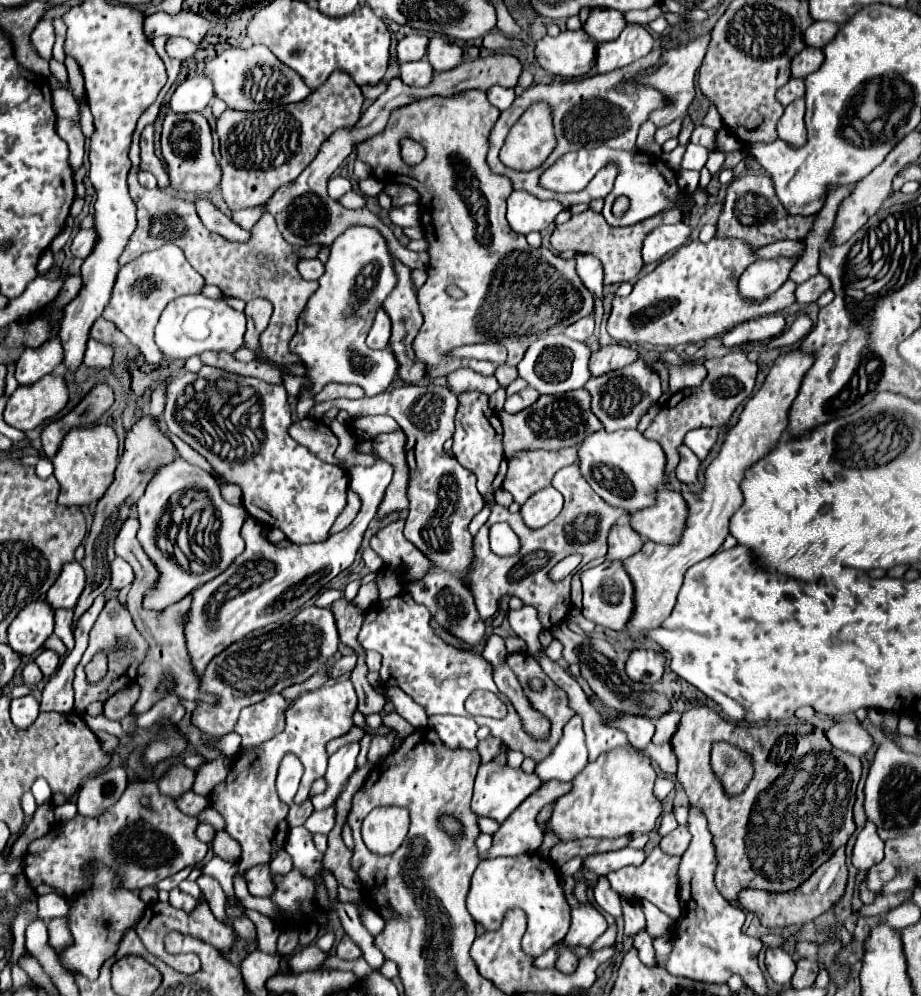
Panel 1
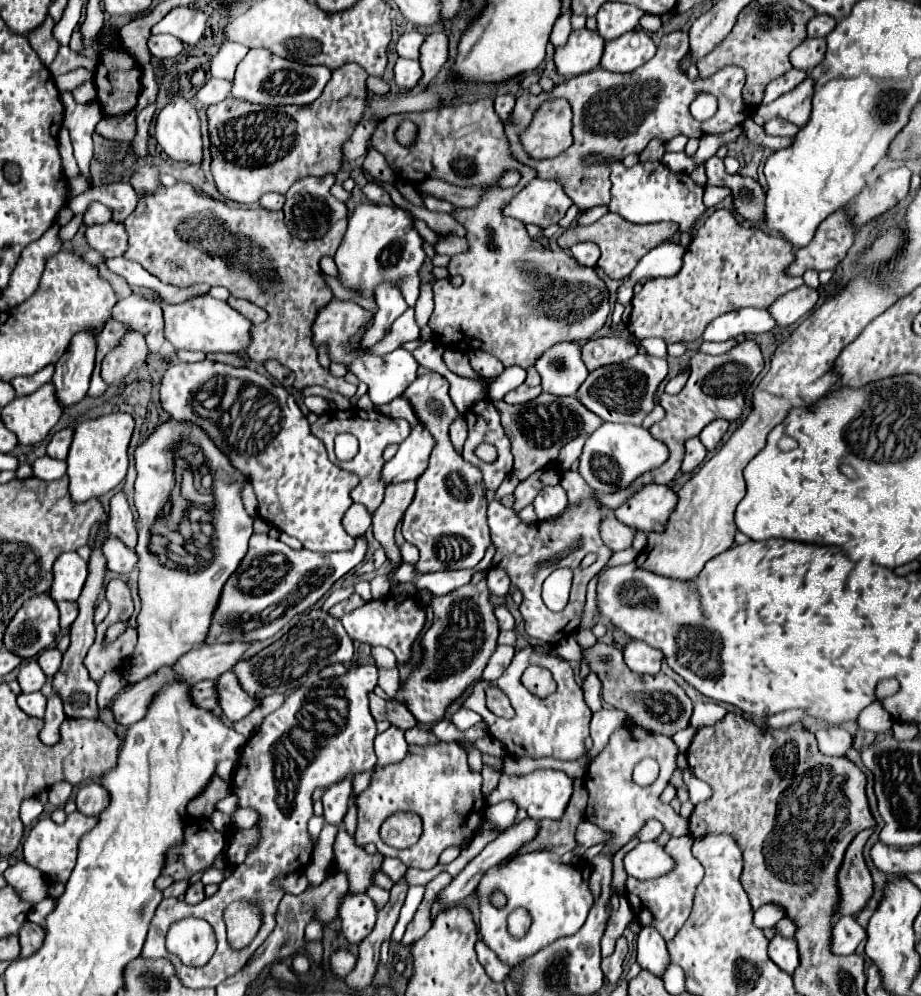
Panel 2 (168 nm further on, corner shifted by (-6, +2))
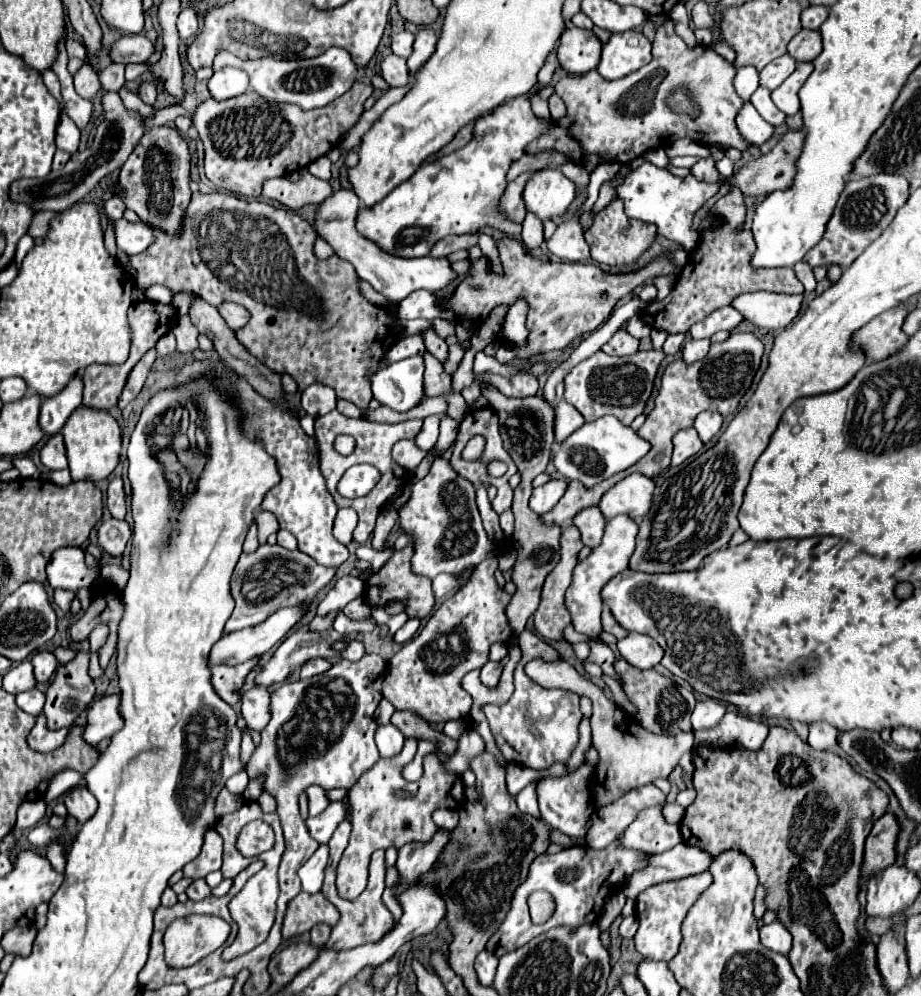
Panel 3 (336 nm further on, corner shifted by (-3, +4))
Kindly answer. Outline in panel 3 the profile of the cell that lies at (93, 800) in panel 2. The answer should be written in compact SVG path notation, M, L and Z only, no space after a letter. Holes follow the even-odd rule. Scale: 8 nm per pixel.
M87 787L71 789L65 795L65 805L69 809L69 815L73 815L79 823L85 823L97 811L97 799L91 795L91 791Z

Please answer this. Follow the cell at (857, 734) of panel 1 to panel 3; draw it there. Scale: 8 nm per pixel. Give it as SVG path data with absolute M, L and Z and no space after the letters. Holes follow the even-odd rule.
M811 723L809 725L809 743L813 749L819 749L819 751L827 751L831 747L837 745L837 735L839 731L833 727L833 725L827 725L827 723Z

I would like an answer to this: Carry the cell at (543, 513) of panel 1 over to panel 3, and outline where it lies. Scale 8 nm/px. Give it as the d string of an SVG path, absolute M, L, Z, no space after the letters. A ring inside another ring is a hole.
M551 479L547 485L535 487L533 495L529 499L531 509L535 513L539 513L539 515L549 513L559 503L559 499L563 497L565 489L567 489L567 481L563 481L563 479Z

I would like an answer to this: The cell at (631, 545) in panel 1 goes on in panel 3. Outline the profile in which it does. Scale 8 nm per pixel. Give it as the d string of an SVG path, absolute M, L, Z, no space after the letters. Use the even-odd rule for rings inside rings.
M591 507L591 509L583 509L575 519L573 525L579 527L583 543L587 547L595 547L601 545L603 533L605 533L605 517L601 513L599 507Z

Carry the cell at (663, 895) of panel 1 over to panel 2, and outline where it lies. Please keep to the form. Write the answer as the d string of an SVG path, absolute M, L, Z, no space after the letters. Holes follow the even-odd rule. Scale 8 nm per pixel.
M676 837L672 839L664 849L676 859L676 867L660 877L660 879L652 879L652 881L638 881L638 879L632 879L628 877L628 889L626 889L626 897L636 913L636 919L642 927L654 927L662 937L664 941L670 941L678 929L686 923L688 915L690 915L690 909L692 909L692 899L694 899L694 891L698 887L698 883L702 881L702 865L698 863L698 859L694 859L692 855L692 843L694 839L690 837ZM642 913L650 913L652 917L644 921L644 917L638 917Z

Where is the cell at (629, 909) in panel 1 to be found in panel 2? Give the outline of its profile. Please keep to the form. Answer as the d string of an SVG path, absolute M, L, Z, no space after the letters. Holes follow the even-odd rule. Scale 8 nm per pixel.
M642 927L638 933L638 965L662 979L666 967L670 965L670 955L666 951L666 941L652 927Z

